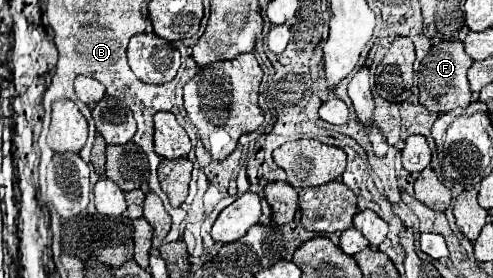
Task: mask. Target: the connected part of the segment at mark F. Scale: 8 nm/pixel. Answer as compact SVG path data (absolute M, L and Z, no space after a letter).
M433 39L433 45L419 67L419 103L435 113L447 113L457 107L467 107L471 103L467 69L471 65L473 59L467 55L459 39Z

